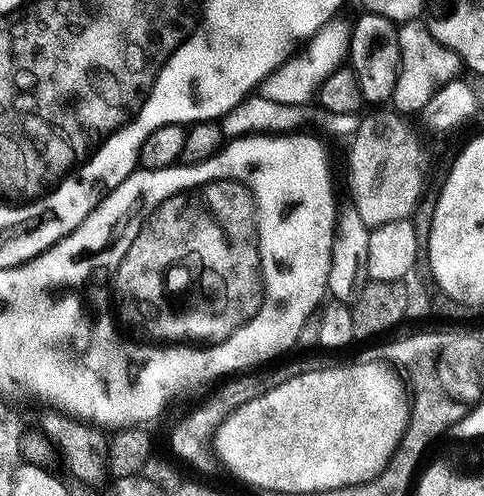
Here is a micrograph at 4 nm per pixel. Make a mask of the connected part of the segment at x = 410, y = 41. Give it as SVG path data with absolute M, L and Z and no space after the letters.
M415 19L403 21L398 25L398 47L400 49L400 63L398 64L398 78L392 98L392 105L403 115L421 114L423 107L448 82L463 72L464 66L460 58L448 47L444 47L430 33L430 26L425 20Z

